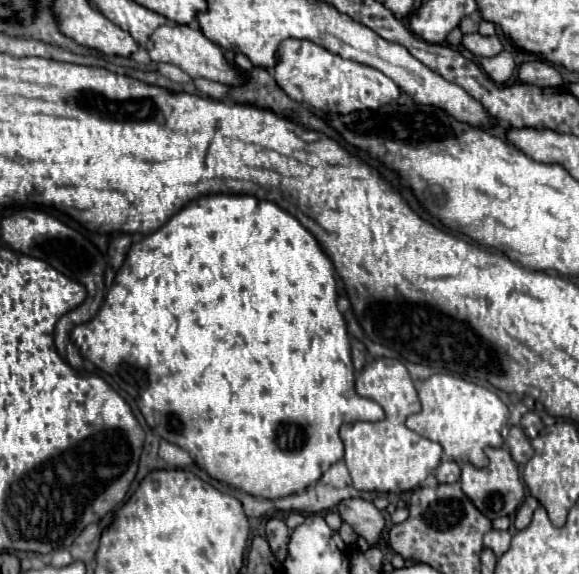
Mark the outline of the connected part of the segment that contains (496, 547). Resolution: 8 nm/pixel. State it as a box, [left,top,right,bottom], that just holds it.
[483,529,511,557]

